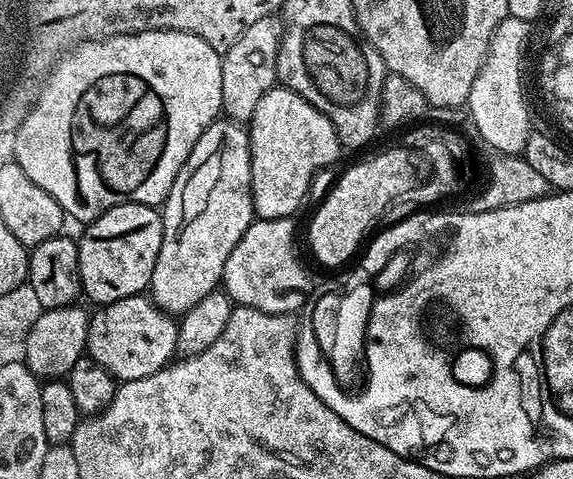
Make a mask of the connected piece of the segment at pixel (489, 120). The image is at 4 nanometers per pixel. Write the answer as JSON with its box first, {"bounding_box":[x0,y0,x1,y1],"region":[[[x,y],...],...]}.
{"bounding_box":[467,17,532,155],"region":[[[506,17],[499,24],[488,48],[483,68],[474,80],[468,95],[467,111],[470,110],[481,138],[501,155],[519,155],[532,133],[529,114],[523,96],[521,76],[524,69],[526,47],[529,45],[531,23],[524,19]]]}

